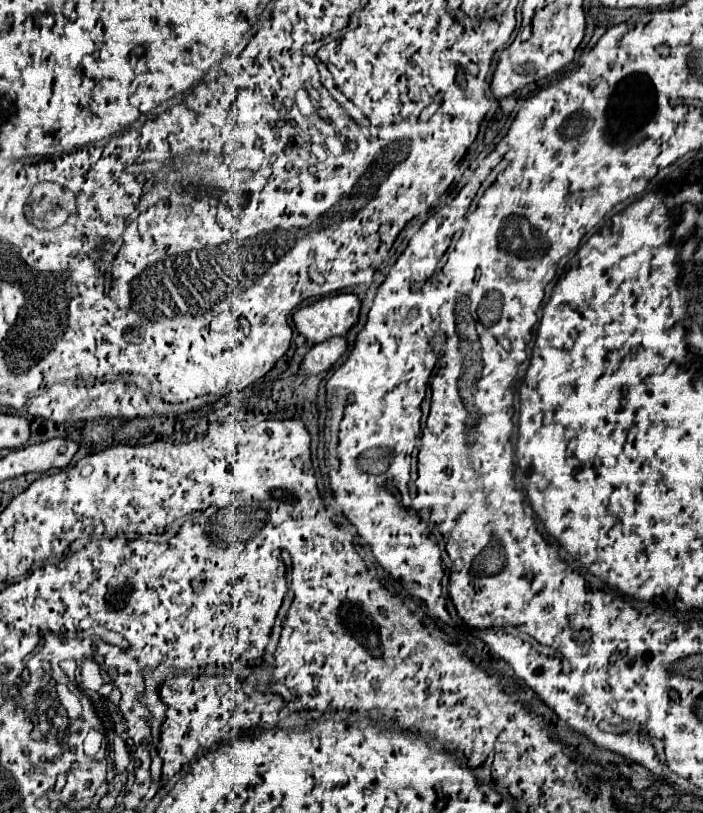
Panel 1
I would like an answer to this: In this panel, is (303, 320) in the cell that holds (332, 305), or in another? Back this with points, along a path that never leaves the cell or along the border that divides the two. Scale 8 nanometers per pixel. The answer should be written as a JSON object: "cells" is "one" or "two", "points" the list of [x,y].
{"cells":"one","points":[[329,309],[302,318]]}

